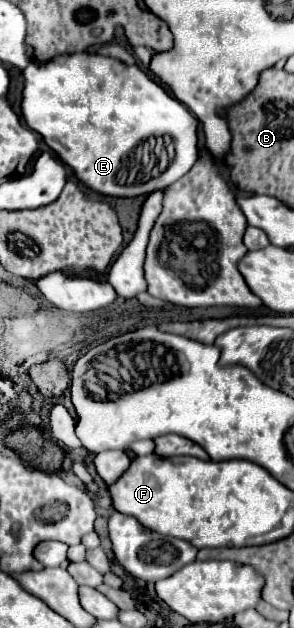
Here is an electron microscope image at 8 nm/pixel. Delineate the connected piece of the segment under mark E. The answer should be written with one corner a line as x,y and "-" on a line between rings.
83,51
71,53
71,55
59,55
47,63
29,63
23,71
25,77
25,87
23,87
23,101
21,101
21,115
27,123
29,129
37,131
43,135
45,143
57,153
57,157
67,163
75,175
93,191
109,197
139,197
139,195
149,195
157,189
167,189
171,183
179,181
197,161
197,117
187,111
185,105
181,105
177,99
169,97
153,79
149,79
136,64
125,65
117,59
103,57
95,52

